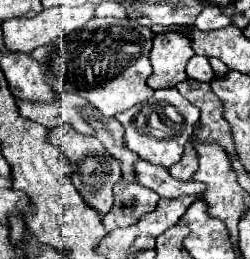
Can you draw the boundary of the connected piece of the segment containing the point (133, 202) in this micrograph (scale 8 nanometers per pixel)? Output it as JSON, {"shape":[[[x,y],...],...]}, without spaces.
{"shape":[[[119,180],[119,184],[115,184],[113,198],[113,208],[103,218],[107,232],[133,224],[141,214],[155,210],[159,202],[159,196],[153,190],[141,184],[127,184],[127,180]]]}

